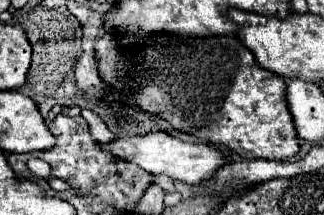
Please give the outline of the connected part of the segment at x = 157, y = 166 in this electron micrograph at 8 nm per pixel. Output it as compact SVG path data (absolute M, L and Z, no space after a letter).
M147 132L141 136L117 136L109 142L109 152L125 162L131 162L139 168L143 168L149 174L165 174L171 180L179 180L183 184L199 184L205 180L205 176L211 176L215 168L221 168L225 164L223 154L207 144L193 144L193 142L181 142L165 132Z

